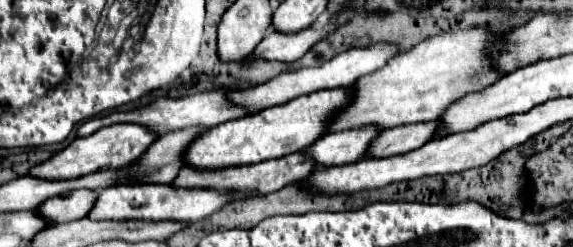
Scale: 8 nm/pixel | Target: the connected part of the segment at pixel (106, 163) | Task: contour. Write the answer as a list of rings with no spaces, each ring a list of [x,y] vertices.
[[[111,125],[105,129],[99,129],[97,133],[89,137],[77,137],[69,147],[55,153],[51,159],[35,165],[29,175],[35,179],[49,179],[49,181],[61,181],[61,179],[77,179],[81,175],[89,175],[93,171],[107,171],[107,169],[119,169],[131,165],[141,153],[155,141],[155,135],[143,127],[143,125]]]

